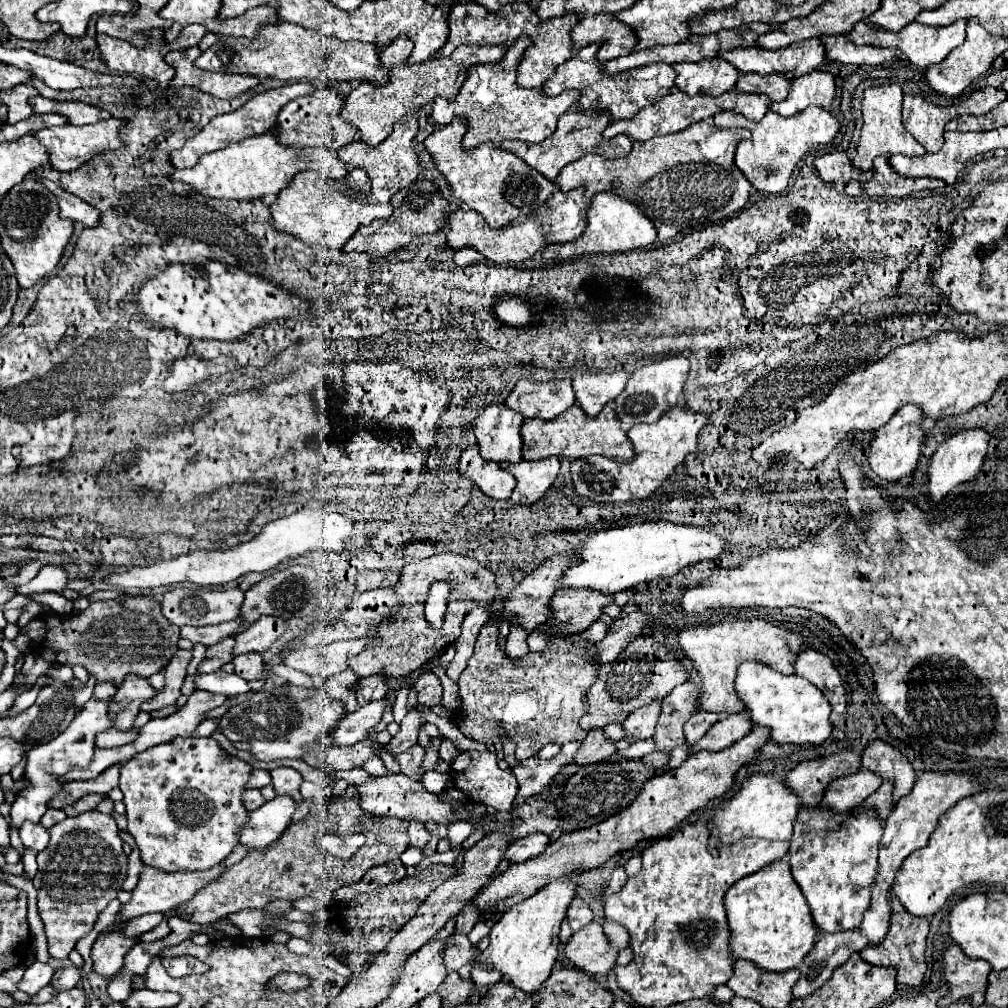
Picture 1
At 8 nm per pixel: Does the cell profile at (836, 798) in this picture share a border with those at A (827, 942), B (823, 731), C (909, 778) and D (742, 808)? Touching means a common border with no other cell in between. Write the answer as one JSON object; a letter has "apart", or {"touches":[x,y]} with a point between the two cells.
{"A":"apart","B":"apart","C":{"touches":[874,772]},"D":"apart"}

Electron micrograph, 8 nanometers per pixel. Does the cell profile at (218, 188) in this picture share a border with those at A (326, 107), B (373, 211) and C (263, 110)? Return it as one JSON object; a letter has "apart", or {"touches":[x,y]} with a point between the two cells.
{"A":{"touches":[293,146]},"B":{"touches":[292,177]},"C":{"touches":[221,149]}}

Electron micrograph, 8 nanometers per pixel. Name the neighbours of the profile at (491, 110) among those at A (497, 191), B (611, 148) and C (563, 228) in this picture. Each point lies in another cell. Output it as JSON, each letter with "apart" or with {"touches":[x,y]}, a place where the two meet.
{"A":{"touches":[464,133]},"B":{"touches":[540,141]},"C":"apart"}

